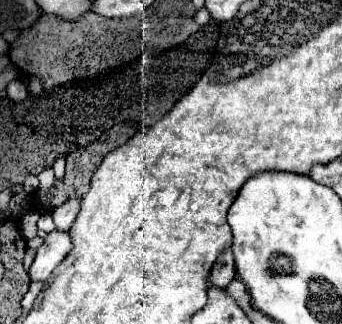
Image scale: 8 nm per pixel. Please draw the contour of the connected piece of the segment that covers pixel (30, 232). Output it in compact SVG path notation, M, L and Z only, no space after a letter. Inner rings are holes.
M28 211L26 215L20 217L20 231L28 241L38 235L38 227L36 227L38 217L40 217L40 213L36 213L36 211Z

